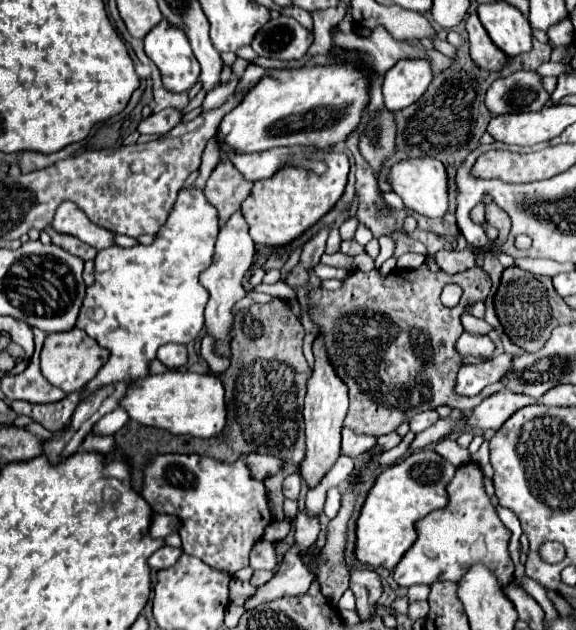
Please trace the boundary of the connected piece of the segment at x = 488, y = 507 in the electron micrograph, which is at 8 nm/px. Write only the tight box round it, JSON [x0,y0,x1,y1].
[392,462,514,588]

